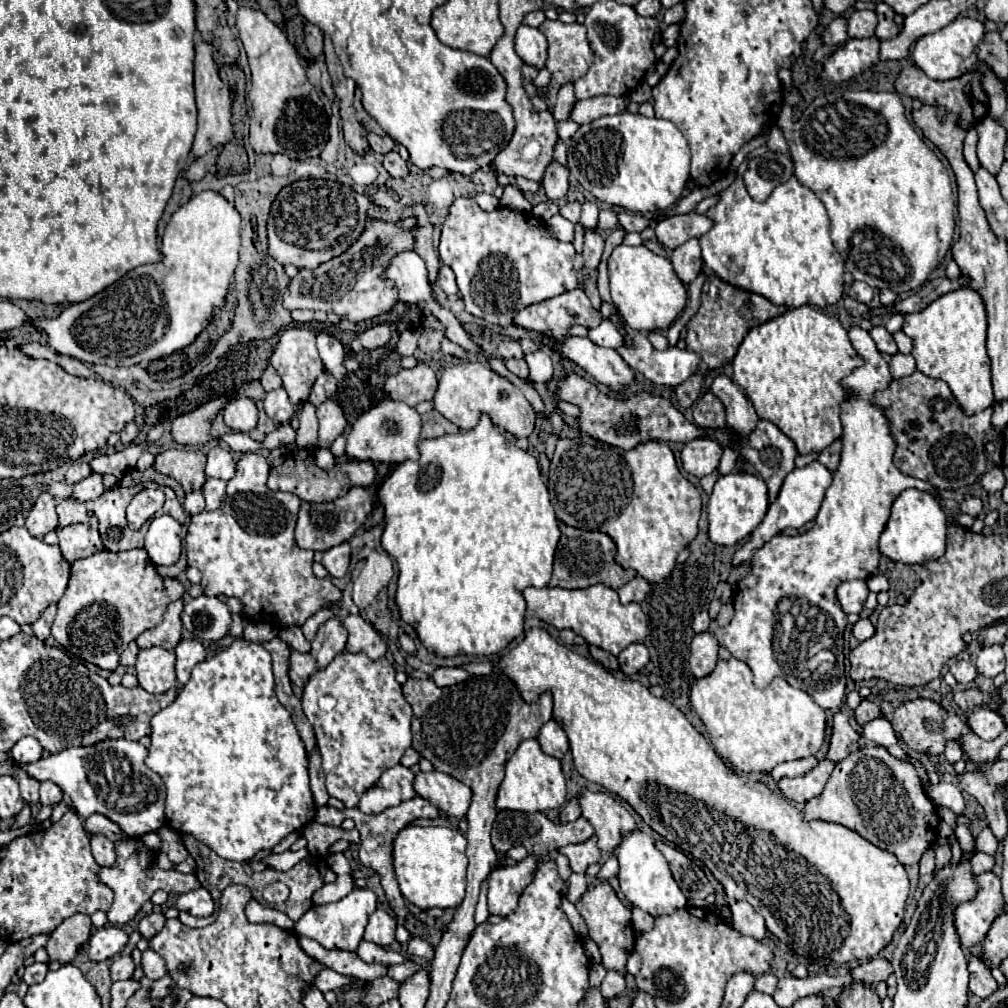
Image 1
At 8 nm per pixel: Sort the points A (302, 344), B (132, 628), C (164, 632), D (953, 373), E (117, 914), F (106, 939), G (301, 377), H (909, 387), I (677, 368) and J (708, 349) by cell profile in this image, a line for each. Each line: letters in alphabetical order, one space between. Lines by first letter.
A G
B
C
D
E
F
H
I
J

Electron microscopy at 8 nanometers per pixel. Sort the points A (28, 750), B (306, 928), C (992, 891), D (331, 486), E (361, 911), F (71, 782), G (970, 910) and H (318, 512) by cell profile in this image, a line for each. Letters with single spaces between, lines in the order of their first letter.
A
B E
C G
D
F
H

